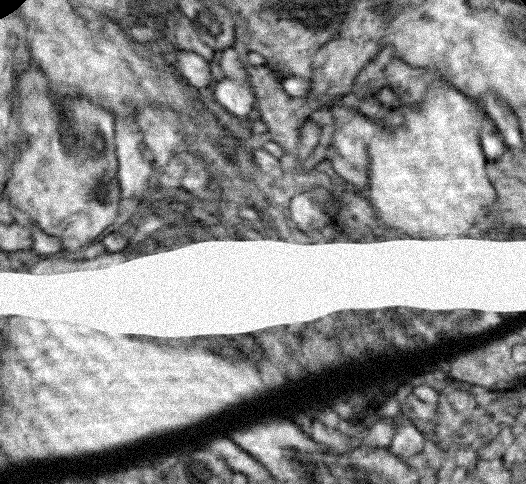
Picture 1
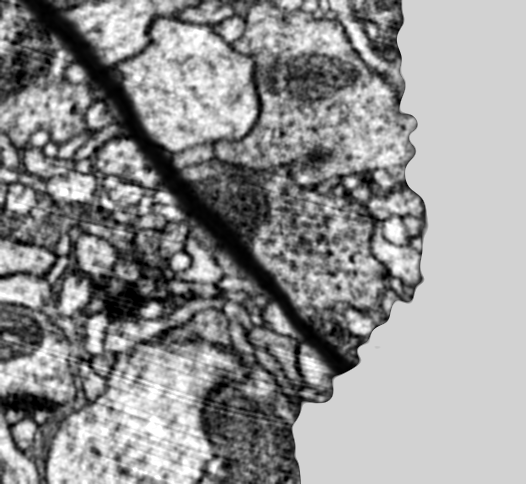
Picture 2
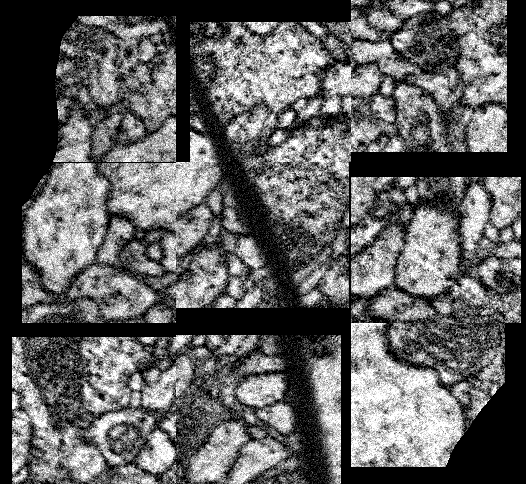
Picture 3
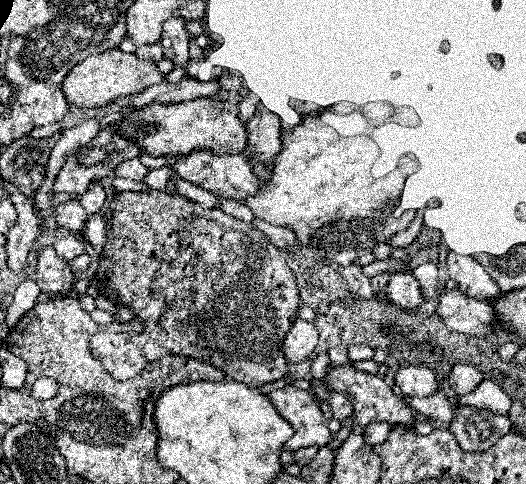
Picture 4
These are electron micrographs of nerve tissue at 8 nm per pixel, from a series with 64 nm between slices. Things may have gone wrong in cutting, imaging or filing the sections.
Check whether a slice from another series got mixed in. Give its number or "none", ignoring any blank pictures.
none

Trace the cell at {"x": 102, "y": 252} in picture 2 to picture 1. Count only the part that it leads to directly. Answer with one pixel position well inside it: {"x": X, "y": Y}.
{"x": 194, "y": 178}

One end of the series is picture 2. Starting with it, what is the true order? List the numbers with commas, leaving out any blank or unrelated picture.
2, 3, 4, 1

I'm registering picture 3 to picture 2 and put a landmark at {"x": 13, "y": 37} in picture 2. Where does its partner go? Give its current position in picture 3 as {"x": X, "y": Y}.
{"x": 28, "y": 369}

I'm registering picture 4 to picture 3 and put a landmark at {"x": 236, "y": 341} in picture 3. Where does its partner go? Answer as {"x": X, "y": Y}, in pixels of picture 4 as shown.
{"x": 366, "y": 333}

